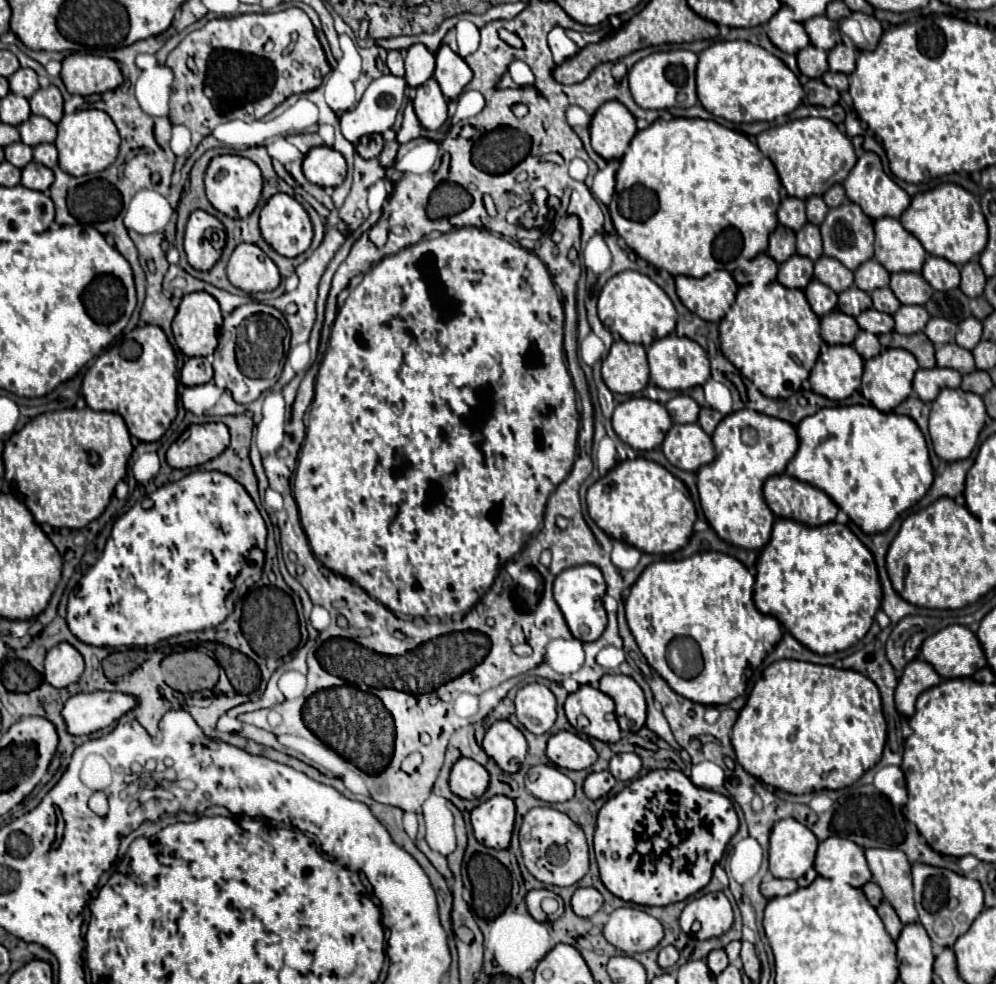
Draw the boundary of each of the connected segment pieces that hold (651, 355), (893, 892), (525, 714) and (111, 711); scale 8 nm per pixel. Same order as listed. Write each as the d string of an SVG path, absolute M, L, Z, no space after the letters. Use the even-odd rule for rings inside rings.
M675 333L657 339L649 349L647 349L647 359L649 359L649 369L651 369L651 381L667 391L685 391L695 385L703 385L709 379L709 359L707 353L699 343L687 337L677 337Z
M865 849L873 881L881 887L885 899L893 905L903 923L917 921L913 905L911 863L899 849Z
M531 683L519 689L515 697L515 709L521 725L535 735L547 733L557 717L555 695L541 683Z
M77 693L65 701L61 717L69 735L91 735L109 727L115 719L135 707L135 697L125 693Z

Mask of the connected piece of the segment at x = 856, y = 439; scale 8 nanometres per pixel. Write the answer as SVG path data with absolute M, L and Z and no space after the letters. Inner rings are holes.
M873 405L823 407L797 425L799 449L787 463L787 475L803 479L821 491L827 491L835 505L847 513L849 520L861 527L863 533L881 533L913 503L917 503L933 483L933 467L925 437L917 423L899 413L883 413Z

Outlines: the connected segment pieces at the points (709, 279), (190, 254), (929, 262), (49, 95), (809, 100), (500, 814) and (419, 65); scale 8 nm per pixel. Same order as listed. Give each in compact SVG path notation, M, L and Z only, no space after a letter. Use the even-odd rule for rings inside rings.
M713 271L701 279L677 275L675 287L681 303L707 321L721 321L735 301L737 283L729 271Z
M193 211L189 215L187 227L185 227L185 253L187 253L187 261L193 269L199 271L209 271L217 259L221 257L221 251L217 251L209 239L205 237L205 231L211 225L219 225L219 221L205 213L205 211Z
M929 255L925 259L925 265L923 265L921 275L937 291L955 289L959 285L959 269L957 269L957 265L953 265L951 261L947 261L943 257Z
M55 85L35 91L29 103L31 103L31 113L47 117L53 123L59 123L63 117L63 97Z
M809 79L803 85L803 91L805 91L805 103L807 105L833 107L839 101L839 91L827 87L821 79Z
M497 795L471 811L475 839L491 849L507 849L513 835L515 803L509 797Z
M415 43L405 51L405 81L411 87L423 85L435 71L435 55L423 45Z

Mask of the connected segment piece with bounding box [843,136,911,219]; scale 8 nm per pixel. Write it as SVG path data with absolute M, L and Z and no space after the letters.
M857 136L852 139L854 148L861 146L859 159L855 163L855 167L851 169L851 173L847 175L847 179L843 181L845 193L853 203L859 203L859 207L863 207L863 213L869 215L871 219L881 219L883 215L891 215L891 217L899 217L911 203L911 197L883 171L883 163L879 159L879 155L865 151L862 148L863 137Z

